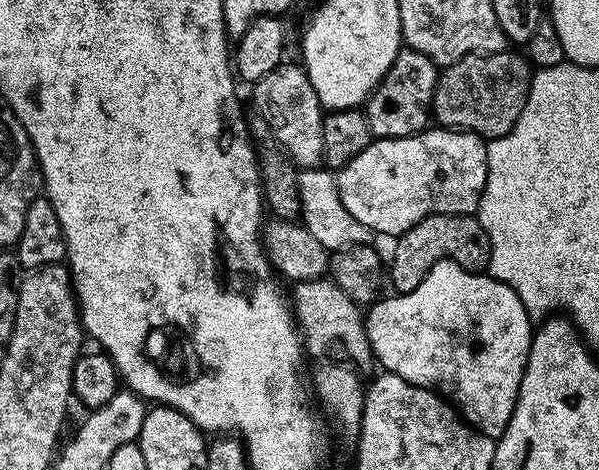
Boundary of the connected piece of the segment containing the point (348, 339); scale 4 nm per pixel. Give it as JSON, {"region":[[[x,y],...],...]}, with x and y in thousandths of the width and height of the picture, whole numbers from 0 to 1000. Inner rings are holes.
{"region":[[[554,591],[499,596],[486,613],[489,679],[503,709],[508,738],[529,770],[548,770],[591,785],[624,781],[626,768],[619,728],[613,719],[604,649],[594,647]],[[489,613],[489,621],[487,621]]]}

